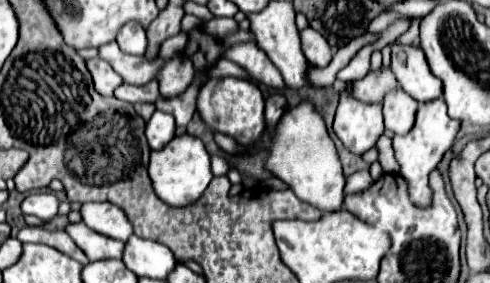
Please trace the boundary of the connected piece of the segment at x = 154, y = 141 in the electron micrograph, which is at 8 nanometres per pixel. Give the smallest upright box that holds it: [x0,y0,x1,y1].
[146,110,174,150]

